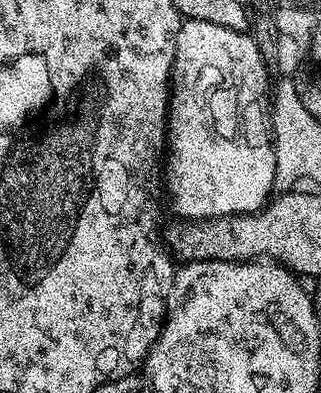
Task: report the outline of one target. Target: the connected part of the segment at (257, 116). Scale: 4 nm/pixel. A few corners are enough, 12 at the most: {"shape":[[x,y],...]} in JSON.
{"shape":[[184,19],[166,191],[180,217],[273,194],[270,83],[251,34]]}

